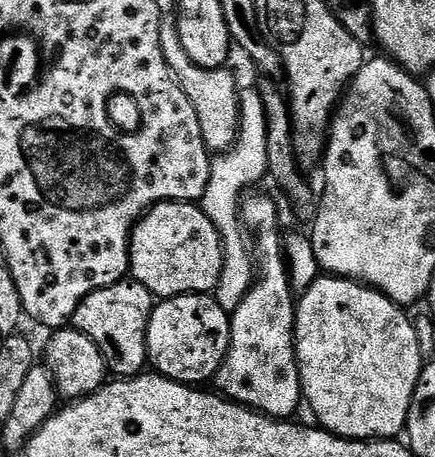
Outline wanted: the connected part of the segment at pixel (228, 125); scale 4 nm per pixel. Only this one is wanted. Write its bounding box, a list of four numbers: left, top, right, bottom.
[161,16,242,154]

